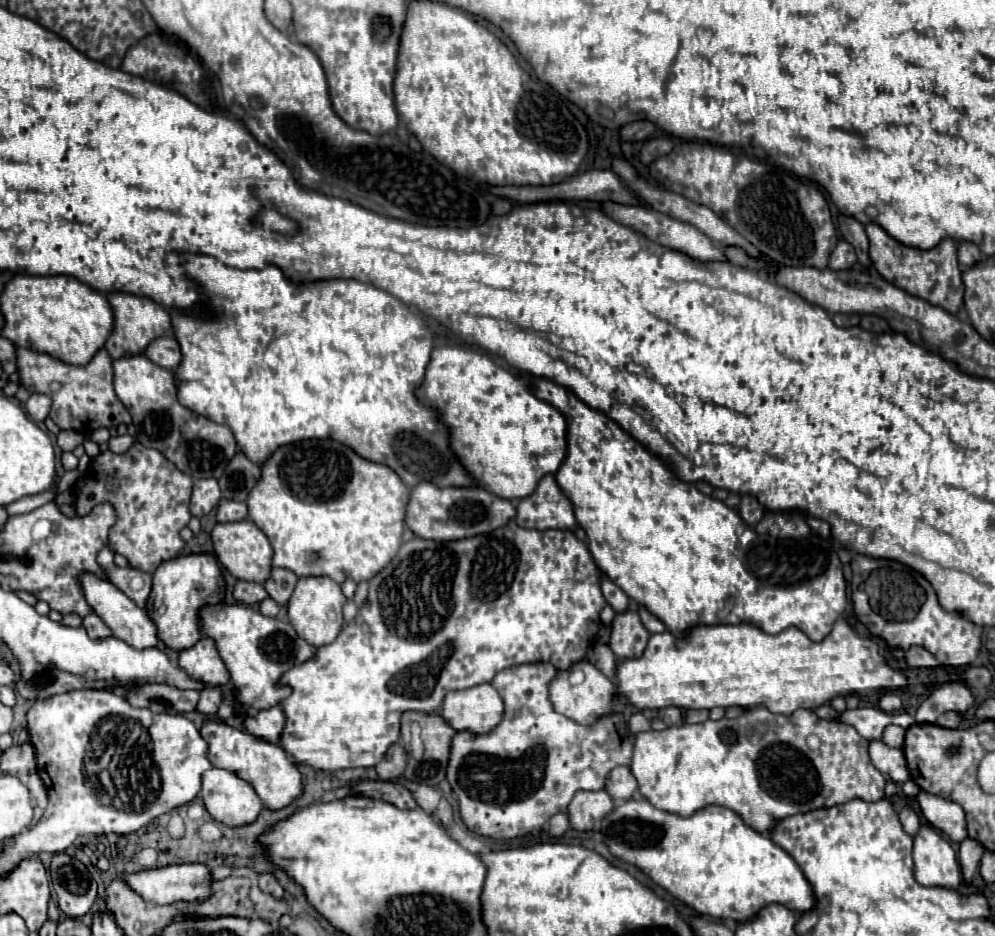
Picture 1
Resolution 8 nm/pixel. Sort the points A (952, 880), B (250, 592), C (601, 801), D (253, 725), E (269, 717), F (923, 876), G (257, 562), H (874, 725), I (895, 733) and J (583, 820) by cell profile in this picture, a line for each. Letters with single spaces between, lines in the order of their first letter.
A F
B
C J
D E
G
H
I

